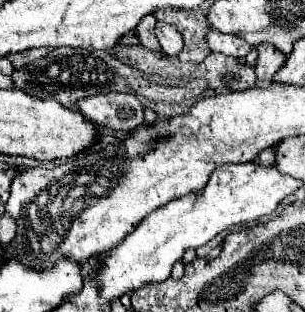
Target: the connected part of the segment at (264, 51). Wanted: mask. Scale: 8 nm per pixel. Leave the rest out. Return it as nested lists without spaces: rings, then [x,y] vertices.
[[[261,44],[257,50],[259,50],[259,58],[255,64],[257,78],[259,78],[259,82],[271,82],[273,74],[283,66],[283,62],[287,58],[285,58],[285,54],[275,50],[275,46],[271,46],[271,44]]]

